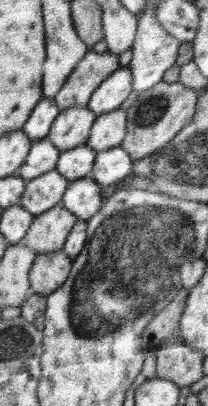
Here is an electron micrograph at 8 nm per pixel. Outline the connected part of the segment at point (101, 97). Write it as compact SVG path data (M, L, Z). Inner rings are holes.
M129 66L116 69L89 97L88 109L92 110L96 117L118 110L132 91L132 79Z

